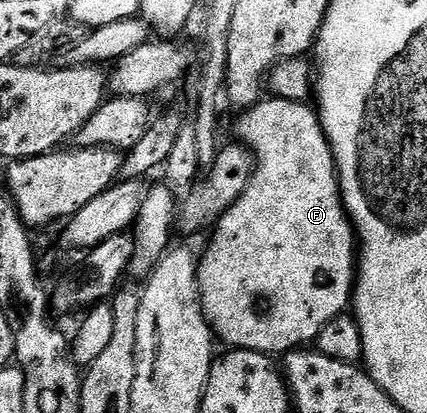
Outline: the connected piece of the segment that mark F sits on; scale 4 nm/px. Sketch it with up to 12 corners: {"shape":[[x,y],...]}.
{"shape":[[311,105],[236,124],[256,170],[199,259],[225,347],[283,356],[354,298]]}

